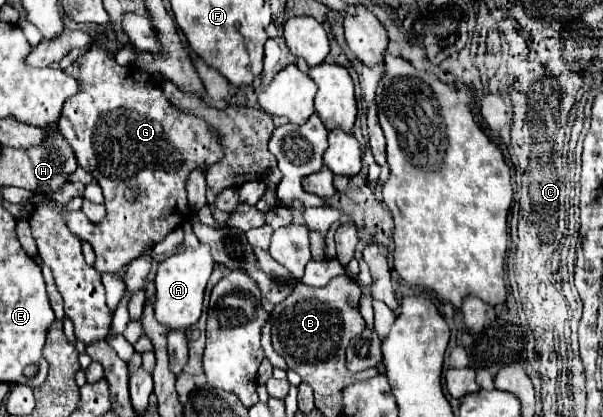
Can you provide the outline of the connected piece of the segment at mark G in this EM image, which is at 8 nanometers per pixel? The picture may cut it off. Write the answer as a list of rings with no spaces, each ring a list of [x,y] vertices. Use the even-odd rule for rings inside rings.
[[[98,46],[82,54],[64,72],[78,80],[80,90],[64,102],[62,114],[58,118],[58,128],[70,142],[78,164],[94,174],[106,198],[106,216],[102,222],[92,224],[81,210],[64,210],[64,219],[72,234],[92,244],[96,252],[94,270],[98,270],[100,274],[116,272],[134,258],[142,256],[152,244],[164,240],[170,230],[190,218],[190,206],[184,188],[186,178],[194,168],[206,168],[218,162],[224,156],[224,150],[220,146],[218,134],[210,130],[204,118],[174,108],[172,102],[166,98],[162,86],[156,80],[152,84],[152,76],[148,72],[134,66],[120,66],[114,58],[110,58],[110,54],[106,54],[106,50],[100,50]],[[126,188],[138,188],[138,196],[134,202],[124,200]]]

